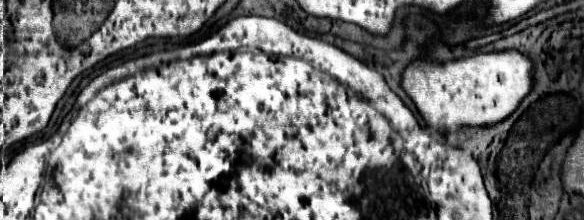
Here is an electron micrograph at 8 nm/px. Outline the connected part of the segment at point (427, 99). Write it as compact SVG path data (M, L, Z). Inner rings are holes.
M506 50L474 54L448 64L420 62L402 72L402 86L432 128L460 130L462 126L496 124L510 116L532 90L532 60L516 50Z

